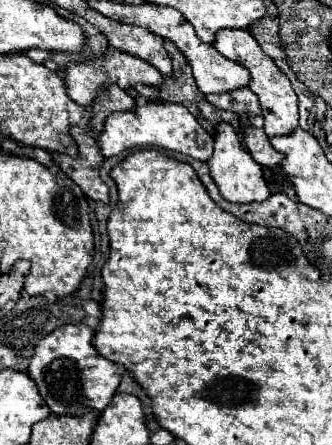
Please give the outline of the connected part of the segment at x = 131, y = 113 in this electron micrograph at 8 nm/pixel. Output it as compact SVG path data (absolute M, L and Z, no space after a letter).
M138 104L134 110L116 112L106 118L104 132L98 140L100 150L106 158L122 154L132 148L164 148L170 152L180 152L184 156L208 162L212 156L214 138L198 124L198 120L182 104Z

